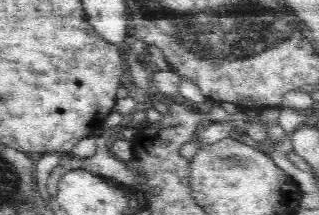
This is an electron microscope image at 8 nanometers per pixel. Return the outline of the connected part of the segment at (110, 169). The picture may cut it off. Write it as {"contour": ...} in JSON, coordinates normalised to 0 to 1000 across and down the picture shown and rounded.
{"contour":[[[354,619],[304,637],[307,693],[295,730],[204,730],[204,740],[185,758],[185,772],[160,795],[154,842],[144,851],[154,907],[166,921],[179,916],[179,851],[185,851],[188,828],[194,828],[204,805],[229,786],[260,786],[323,828],[335,828],[348,837],[348,847],[361,847],[361,856],[395,870],[417,893],[445,893],[423,805],[414,805],[411,786],[398,781],[395,758],[370,740],[345,702],[348,670],[361,637],[364,628]]]}

